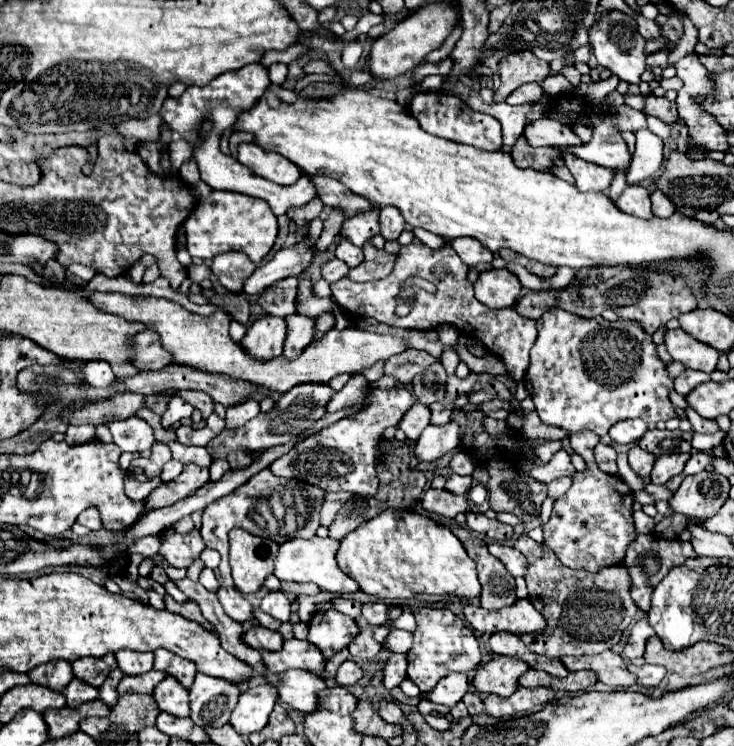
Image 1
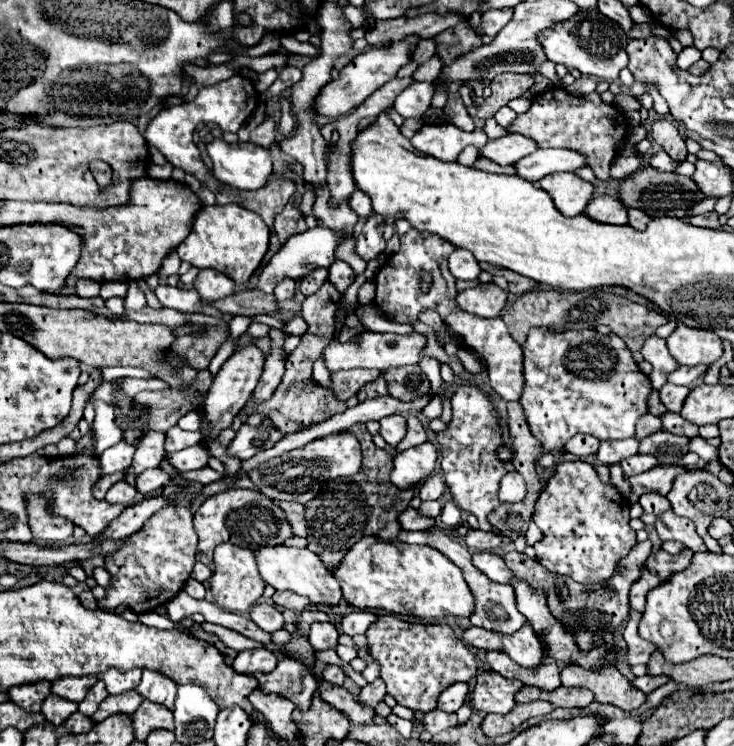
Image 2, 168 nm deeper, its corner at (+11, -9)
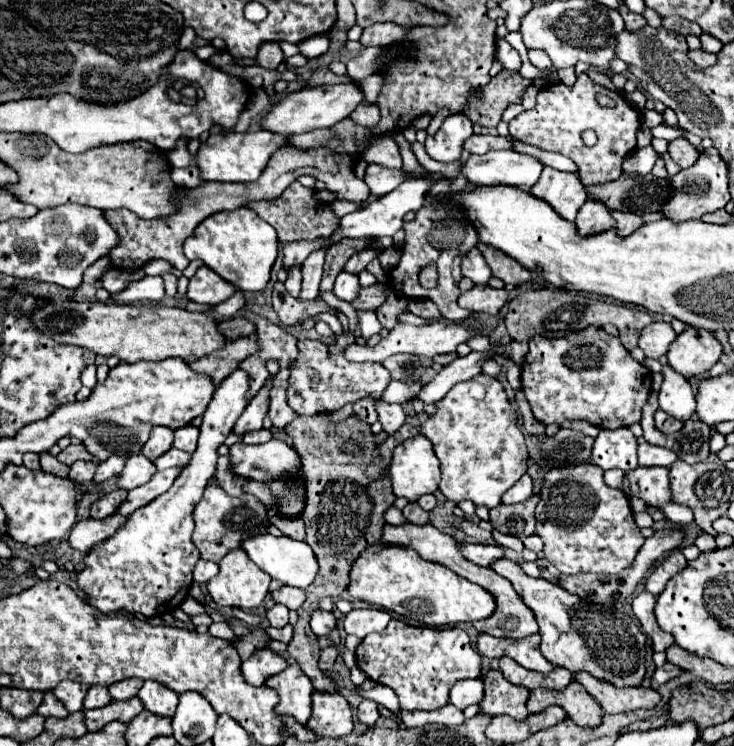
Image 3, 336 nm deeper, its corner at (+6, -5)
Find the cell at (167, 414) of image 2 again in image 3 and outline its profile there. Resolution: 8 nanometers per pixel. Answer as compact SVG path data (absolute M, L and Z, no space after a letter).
M256 334L226 342L226 346L222 350L212 352L212 354L192 362L190 368L194 368L194 372L198 372L198 374L208 374L210 380L214 380L214 386L218 386L252 352L256 352Z

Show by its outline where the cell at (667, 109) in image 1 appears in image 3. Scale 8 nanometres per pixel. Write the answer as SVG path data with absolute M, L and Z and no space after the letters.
M676 138L668 144L668 154L670 158L680 166L680 168L688 168L696 162L698 158L698 150L686 140L686 138Z

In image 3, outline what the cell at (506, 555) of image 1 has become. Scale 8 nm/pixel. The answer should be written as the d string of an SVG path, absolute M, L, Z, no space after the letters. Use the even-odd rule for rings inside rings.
M468 544L460 546L464 558L478 566L488 566L496 570L500 576L508 578L514 590L520 594L522 602L534 612L536 622L540 626L540 652L554 666L568 668L570 672L586 670L592 676L606 680L614 686L638 686L644 678L644 648L646 636L640 632L638 624L618 608L608 608L600 604L590 604L576 594L558 588L542 578L528 576L516 562L502 558L504 550L500 546L490 544ZM498 560L498 562L494 562Z

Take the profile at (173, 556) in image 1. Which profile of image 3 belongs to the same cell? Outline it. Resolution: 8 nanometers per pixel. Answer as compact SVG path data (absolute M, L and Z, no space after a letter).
M236 368L226 380L222 380L202 416L198 448L194 450L190 464L174 480L172 488L148 506L130 514L126 526L86 554L84 568L78 572L78 586L90 596L90 604L94 608L100 612L116 612L124 608L142 616L162 616L178 608L188 596L190 586L194 584L192 570L200 560L200 552L192 542L192 514L208 480L214 476L218 446L224 444L248 404L248 390L250 376L242 368Z

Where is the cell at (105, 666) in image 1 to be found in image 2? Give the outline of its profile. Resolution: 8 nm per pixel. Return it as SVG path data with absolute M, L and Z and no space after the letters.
M65 676L57 682L51 684L51 692L55 696L61 696L65 700L71 702L81 702L87 694L87 690L97 682L97 676L83 676L83 678L73 678L73 676Z

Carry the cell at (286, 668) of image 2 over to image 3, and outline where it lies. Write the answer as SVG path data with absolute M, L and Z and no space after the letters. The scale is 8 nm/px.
M288 666L280 674L270 676L266 680L266 686L274 688L280 696L280 702L276 706L278 714L290 714L300 724L308 722L312 712L310 696L314 688L312 688L312 680L298 666Z

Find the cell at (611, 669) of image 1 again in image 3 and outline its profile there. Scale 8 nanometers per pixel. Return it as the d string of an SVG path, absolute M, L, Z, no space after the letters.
M576 672L574 680L580 682L586 692L598 700L606 714L620 714L638 708L654 708L660 702L660 694L652 688L614 688L614 684L606 684L588 672Z

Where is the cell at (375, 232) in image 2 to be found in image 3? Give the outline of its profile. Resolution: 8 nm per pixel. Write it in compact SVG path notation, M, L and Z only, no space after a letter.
M364 248L362 252L358 252L358 256L352 256L352 258L346 262L344 270L346 270L346 272L352 272L352 274L358 274L358 272L362 272L362 270L366 268L366 264L368 264L370 260L374 260L378 254L380 254L380 252L374 252L372 248Z

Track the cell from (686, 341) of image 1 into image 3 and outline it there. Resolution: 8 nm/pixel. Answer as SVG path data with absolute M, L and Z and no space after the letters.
M652 322L650 326L646 326L640 334L638 346L644 350L646 358L662 358L668 354L668 346L674 342L676 332L672 330L670 324L666 322Z

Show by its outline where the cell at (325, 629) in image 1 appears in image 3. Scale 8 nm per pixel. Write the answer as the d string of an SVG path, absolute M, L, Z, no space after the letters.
M316 610L312 614L310 626L314 630L316 636L328 636L334 628L336 628L336 618L332 612L324 612L324 610Z

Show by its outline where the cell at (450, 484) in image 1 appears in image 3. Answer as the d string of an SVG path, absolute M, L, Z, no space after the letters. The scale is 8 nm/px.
M410 502L402 512L404 512L406 520L412 522L412 524L428 524L430 512L426 512L424 508L420 508L416 502Z

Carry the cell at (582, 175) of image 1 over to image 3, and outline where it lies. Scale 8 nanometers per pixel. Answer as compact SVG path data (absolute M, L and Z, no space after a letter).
M544 168L540 180L530 188L530 192L546 200L562 218L570 222L574 222L580 206L588 200L586 188L576 174L554 168Z

